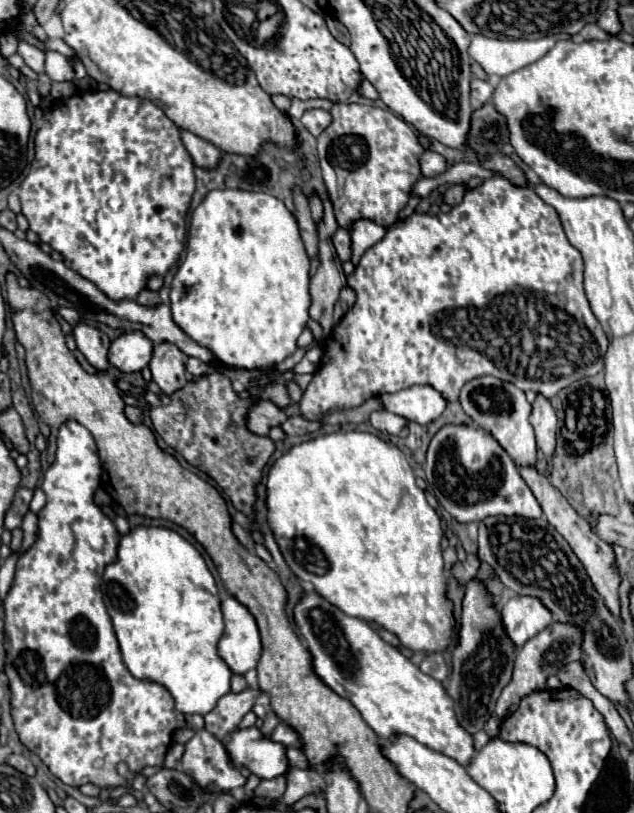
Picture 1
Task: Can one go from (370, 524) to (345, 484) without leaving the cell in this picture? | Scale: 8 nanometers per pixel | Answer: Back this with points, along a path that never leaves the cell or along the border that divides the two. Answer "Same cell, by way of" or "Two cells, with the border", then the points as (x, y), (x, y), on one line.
Same cell, by way of (354, 503)

